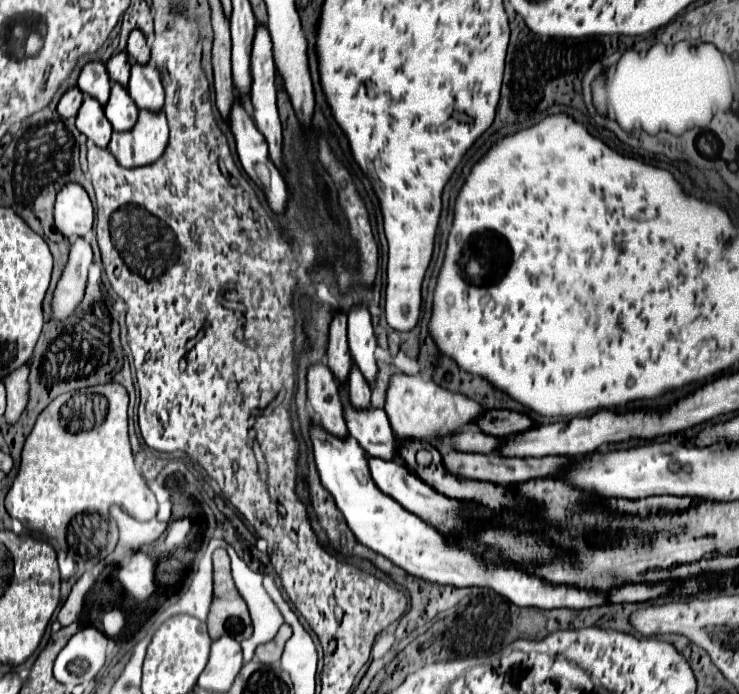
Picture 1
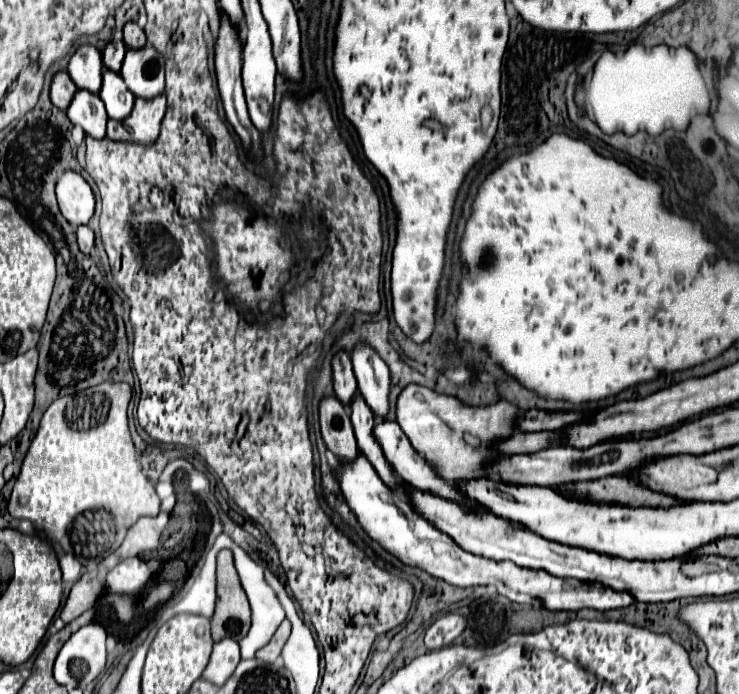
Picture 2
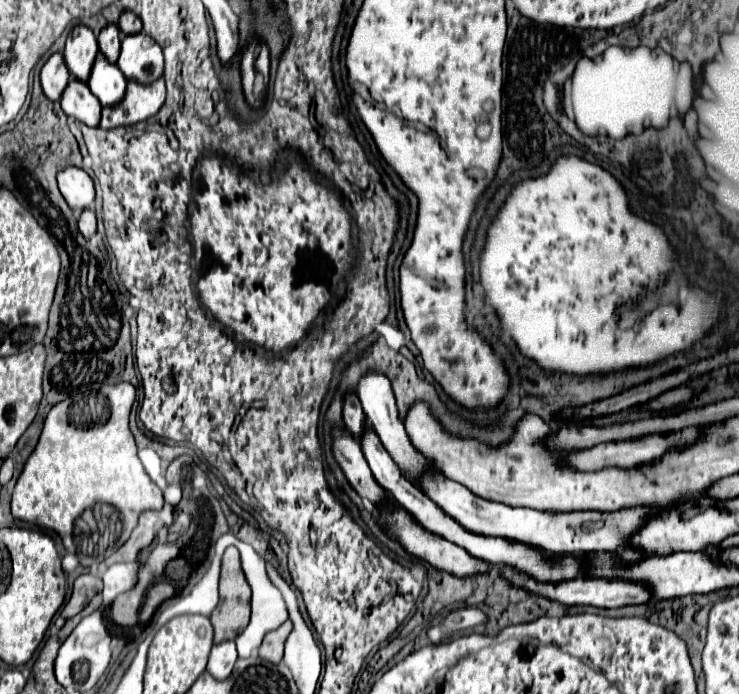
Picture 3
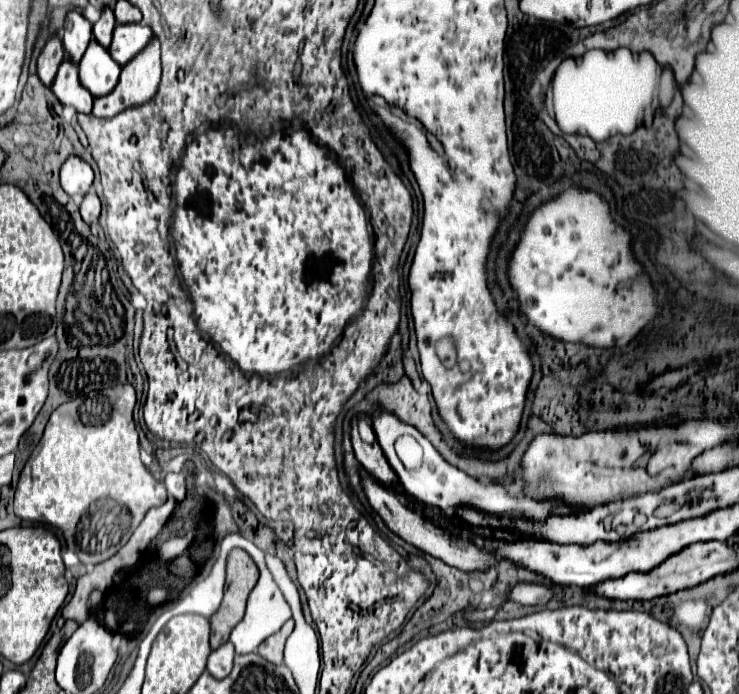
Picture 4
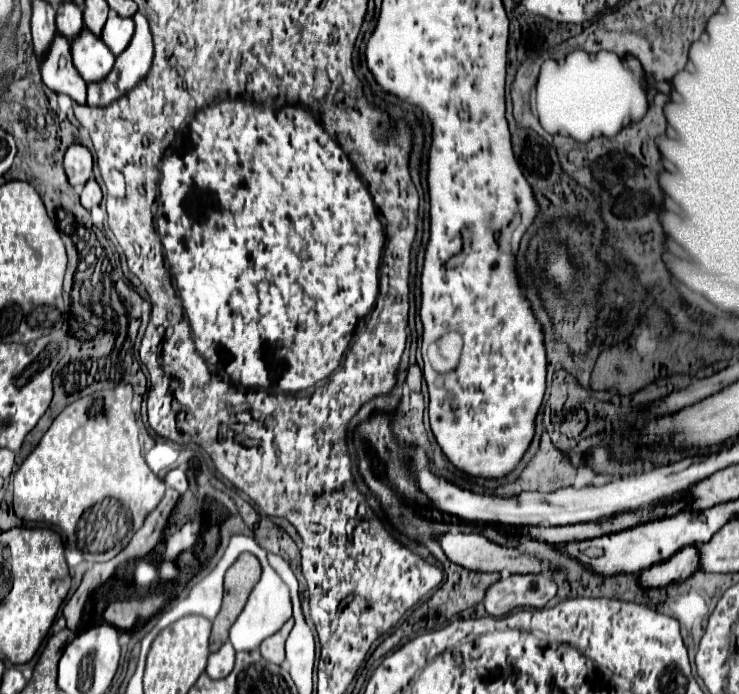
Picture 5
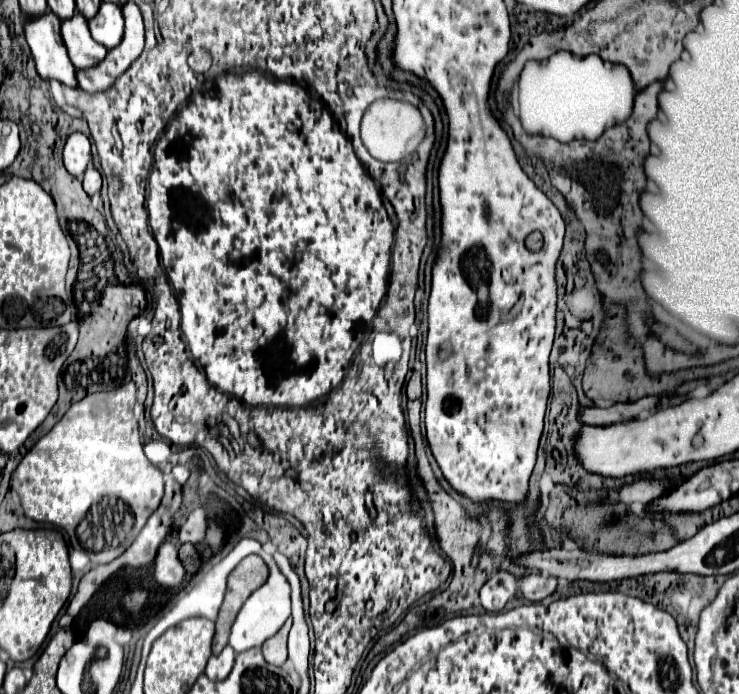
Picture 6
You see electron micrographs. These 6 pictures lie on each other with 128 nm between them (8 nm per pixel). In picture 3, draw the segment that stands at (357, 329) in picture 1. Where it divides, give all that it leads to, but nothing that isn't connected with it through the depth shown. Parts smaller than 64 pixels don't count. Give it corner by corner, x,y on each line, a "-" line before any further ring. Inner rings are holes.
366,372
366,374
362,374
362,378
358,380
358,398
362,402
362,408
364,408
364,414
366,414
368,422
370,422
370,426
376,430
376,434
378,434
380,442
384,444
384,448
394,458
394,462
400,466
404,476
414,482
424,472
424,468
428,468
432,464
412,446
412,442
410,442
410,438
408,438
406,430
404,430
402,418
398,416
392,386
388,384
388,378
382,372

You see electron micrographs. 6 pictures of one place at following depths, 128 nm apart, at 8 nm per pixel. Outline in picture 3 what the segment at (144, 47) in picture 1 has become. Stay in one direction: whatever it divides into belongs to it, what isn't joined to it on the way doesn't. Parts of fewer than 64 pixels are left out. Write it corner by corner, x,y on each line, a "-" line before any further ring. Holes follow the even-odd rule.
124,12
124,14
120,16
118,28
122,30
124,36
132,36
132,34
136,34
136,32
142,32
142,20
140,20
136,14
132,14
132,12

